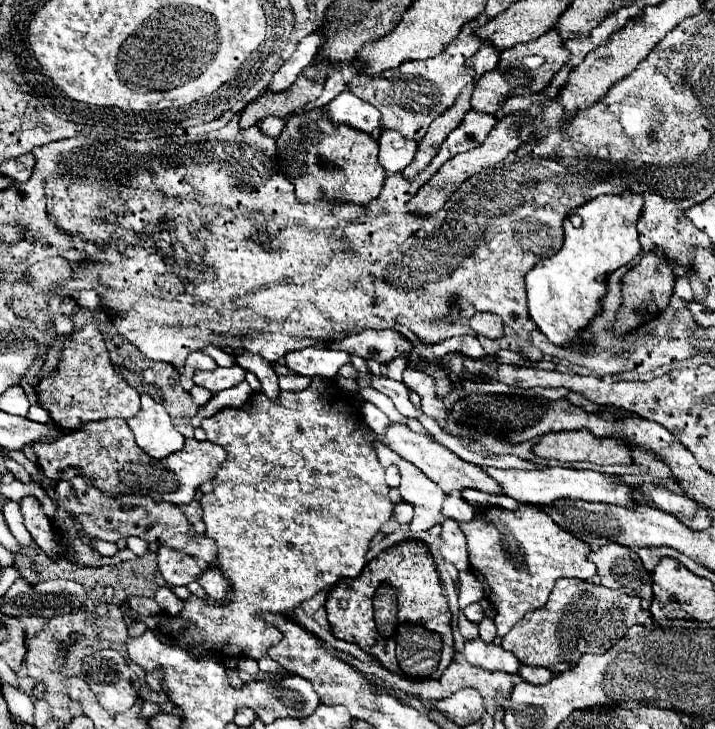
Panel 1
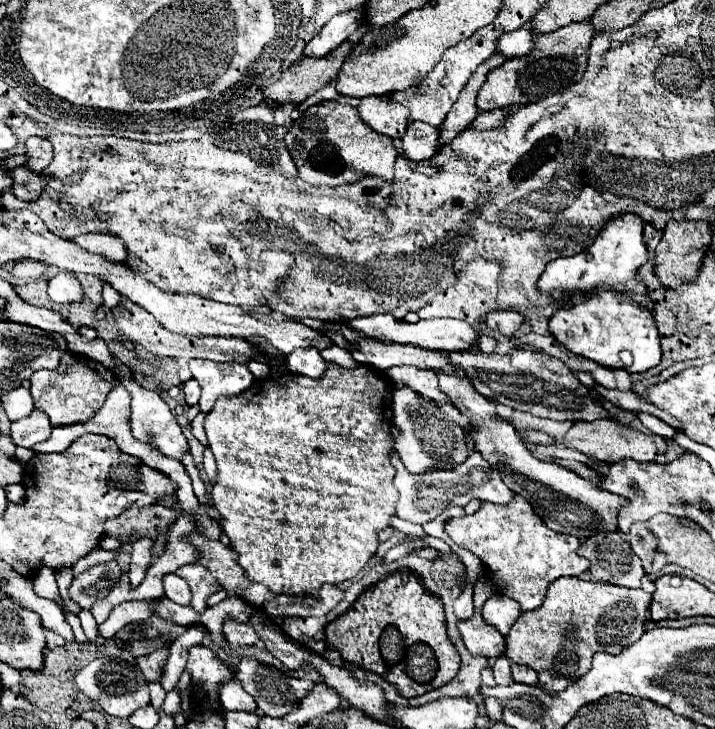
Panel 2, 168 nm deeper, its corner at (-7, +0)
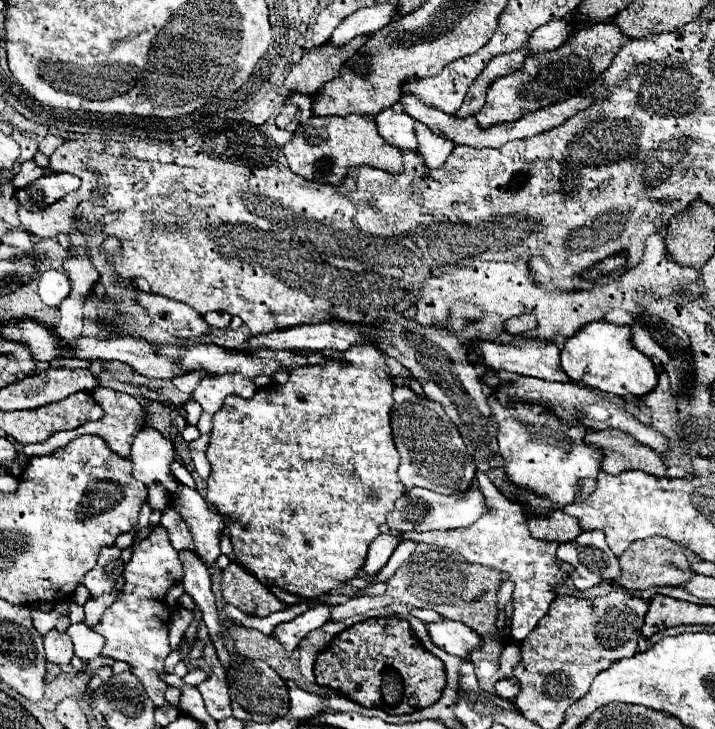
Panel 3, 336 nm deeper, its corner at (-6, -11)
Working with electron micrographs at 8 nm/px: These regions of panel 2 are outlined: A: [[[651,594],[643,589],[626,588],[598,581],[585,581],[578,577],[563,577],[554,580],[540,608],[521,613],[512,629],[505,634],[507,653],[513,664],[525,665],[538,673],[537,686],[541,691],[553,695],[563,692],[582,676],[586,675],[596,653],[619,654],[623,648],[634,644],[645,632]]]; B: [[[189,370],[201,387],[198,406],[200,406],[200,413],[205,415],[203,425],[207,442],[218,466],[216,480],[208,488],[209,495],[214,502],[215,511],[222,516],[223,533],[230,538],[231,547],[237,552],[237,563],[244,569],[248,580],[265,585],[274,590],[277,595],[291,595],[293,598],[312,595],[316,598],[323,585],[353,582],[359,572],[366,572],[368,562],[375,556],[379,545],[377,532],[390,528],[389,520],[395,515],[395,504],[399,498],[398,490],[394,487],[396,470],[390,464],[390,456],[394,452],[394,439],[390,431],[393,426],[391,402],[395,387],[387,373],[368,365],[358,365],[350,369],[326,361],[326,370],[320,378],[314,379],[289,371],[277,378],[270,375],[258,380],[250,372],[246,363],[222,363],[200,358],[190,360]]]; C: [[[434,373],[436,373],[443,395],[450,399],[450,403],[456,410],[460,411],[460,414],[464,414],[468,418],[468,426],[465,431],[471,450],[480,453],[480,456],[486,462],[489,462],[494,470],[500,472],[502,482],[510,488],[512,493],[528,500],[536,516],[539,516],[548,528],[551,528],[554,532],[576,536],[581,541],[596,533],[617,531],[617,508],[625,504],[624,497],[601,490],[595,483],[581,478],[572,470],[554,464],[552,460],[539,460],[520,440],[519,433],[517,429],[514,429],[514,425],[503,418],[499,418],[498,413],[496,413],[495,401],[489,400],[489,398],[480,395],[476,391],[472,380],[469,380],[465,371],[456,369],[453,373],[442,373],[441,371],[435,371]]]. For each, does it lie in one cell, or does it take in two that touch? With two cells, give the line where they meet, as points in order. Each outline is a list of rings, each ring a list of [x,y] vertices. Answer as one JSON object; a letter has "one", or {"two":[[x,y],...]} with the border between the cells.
{"A":"one","B":{"two":[[255,379],[249,387],[241,392],[230,396],[223,395],[205,415]]},"C":"one"}

